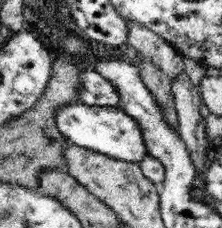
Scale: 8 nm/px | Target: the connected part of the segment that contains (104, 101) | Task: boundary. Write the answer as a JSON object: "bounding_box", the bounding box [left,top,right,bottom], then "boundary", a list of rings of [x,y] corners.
{"bounding_box":[79,71,120,107],"boundary":[[[84,71],[80,77],[79,103],[98,107],[116,107],[120,101],[112,82],[96,71]]]}

